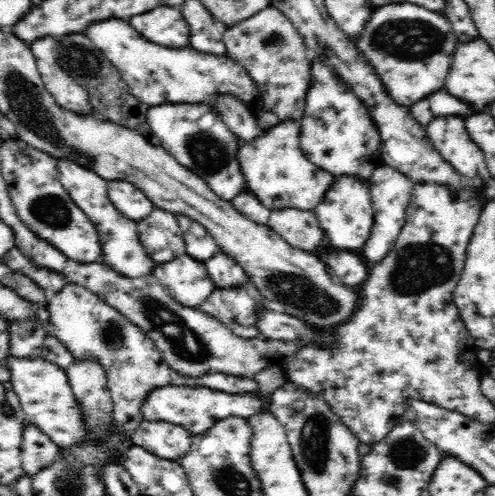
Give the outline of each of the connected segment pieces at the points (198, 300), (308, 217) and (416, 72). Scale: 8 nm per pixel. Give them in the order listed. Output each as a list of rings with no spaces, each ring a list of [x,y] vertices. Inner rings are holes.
[[[186,252],[174,260],[158,263],[153,275],[176,303],[186,307],[199,306],[215,290],[205,264]]]
[[[273,209],[267,225],[294,248],[312,252],[327,246],[325,232],[313,211]]]
[[[409,2],[376,7],[371,10],[370,14],[360,36],[350,37],[350,40],[364,55],[364,59],[372,65],[372,69],[376,71],[380,81],[384,82],[386,93],[392,97],[392,101],[410,108],[418,100],[422,100],[438,90],[443,91],[445,89],[444,82],[447,80],[447,74],[452,64],[452,55],[459,43],[448,17],[440,12],[430,11]]]

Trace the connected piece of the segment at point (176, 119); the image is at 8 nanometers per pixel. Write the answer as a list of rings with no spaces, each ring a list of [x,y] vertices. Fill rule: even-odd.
[[[164,104],[150,108],[146,118],[150,131],[159,140],[158,145],[181,165],[203,178],[221,199],[231,201],[240,193],[246,192],[246,181],[236,159],[236,150],[241,143],[210,105]]]

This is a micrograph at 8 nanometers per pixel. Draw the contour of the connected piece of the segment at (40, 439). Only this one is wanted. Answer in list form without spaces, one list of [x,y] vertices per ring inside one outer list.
[[[26,424],[22,434],[20,460],[27,476],[36,474],[42,467],[60,458],[63,447],[58,446],[36,426]]]

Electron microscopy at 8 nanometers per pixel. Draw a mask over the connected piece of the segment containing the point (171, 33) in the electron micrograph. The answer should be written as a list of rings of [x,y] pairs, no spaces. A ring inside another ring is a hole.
[[[159,6],[150,12],[127,18],[126,21],[154,44],[170,48],[189,46],[188,23],[178,8]]]

